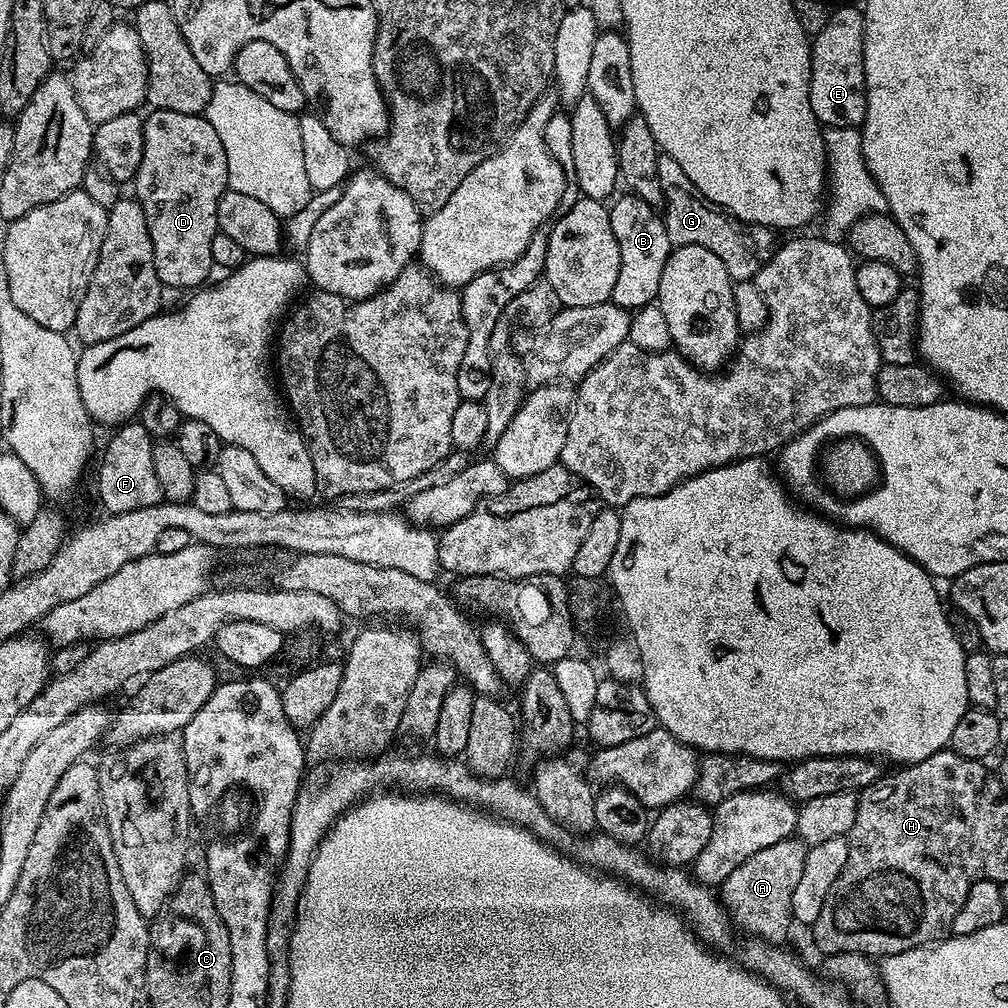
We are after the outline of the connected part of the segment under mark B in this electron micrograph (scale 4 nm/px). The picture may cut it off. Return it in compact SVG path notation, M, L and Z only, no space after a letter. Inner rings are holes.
M625 194L621 200L615 200L611 201L608 213L610 230L614 230L614 238L618 242L620 265L611 303L619 308L635 310L656 300L658 282L662 282L662 270L666 270L666 262L674 245L666 234L664 217L657 209L631 194Z

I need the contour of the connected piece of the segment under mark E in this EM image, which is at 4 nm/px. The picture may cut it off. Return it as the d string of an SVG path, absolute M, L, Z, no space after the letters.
M859 7L840 8L829 15L826 26L811 37L810 110L824 128L860 128L866 114L864 73L864 15Z

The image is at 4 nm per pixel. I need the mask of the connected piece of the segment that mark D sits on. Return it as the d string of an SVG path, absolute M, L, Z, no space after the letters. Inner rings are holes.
M152 108L149 113L143 117L144 145L141 164L134 177L134 198L142 206L142 214L146 214L150 242L154 246L154 270L158 270L161 285L165 289L196 290L214 272L210 245L218 231L218 202L222 194L229 191L226 150L222 147L222 138L218 138L218 130L210 126L207 115L178 114L178 110L161 108Z

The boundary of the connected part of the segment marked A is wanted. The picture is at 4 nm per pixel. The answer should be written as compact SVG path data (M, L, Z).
M789 838L774 843L747 858L740 866L719 885L725 892L733 915L740 923L763 932L773 946L780 946L794 928L792 918L792 899L794 886L798 886L798 874L802 874L802 866L806 863L809 845L799 838Z

